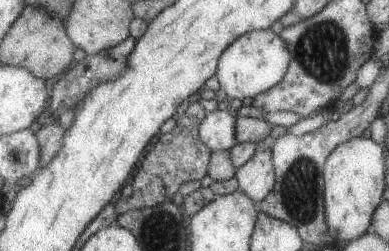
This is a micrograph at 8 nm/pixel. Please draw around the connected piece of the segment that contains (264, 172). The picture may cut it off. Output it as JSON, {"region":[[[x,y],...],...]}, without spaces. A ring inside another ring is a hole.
{"region":[[[264,141],[257,143],[255,154],[235,173],[238,188],[254,203],[261,202],[276,186],[276,174],[271,147]]]}

